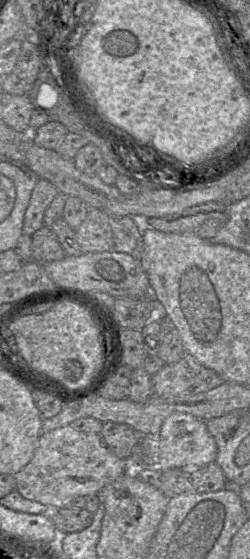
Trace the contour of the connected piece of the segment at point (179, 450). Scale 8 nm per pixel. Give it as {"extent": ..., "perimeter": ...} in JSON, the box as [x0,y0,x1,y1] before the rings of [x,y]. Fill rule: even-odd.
{"extent":[159,413,217,470],"perimeter":[[[173,413],[166,418],[159,431],[159,462],[161,470],[171,468],[199,468],[213,463],[217,444],[207,429],[206,422],[188,413]]]}

